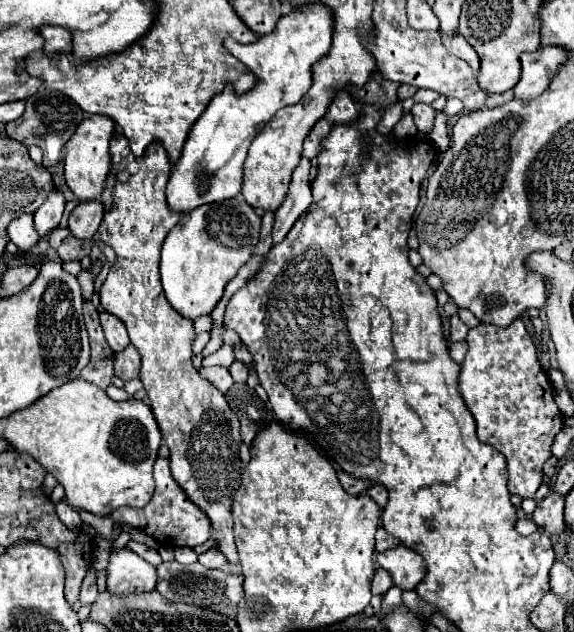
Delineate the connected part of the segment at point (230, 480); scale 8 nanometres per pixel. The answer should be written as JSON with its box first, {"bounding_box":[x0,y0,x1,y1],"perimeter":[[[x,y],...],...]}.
{"bounding_box":[58,133,242,563],"perimeter":[[[114,133],[110,141],[110,155],[112,155],[112,167],[110,175],[106,179],[104,193],[100,197],[104,205],[104,219],[100,223],[100,229],[96,235],[88,241],[80,241],[72,235],[68,235],[62,245],[58,247],[60,261],[72,261],[72,253],[80,253],[80,249],[90,249],[94,243],[104,243],[116,253],[116,261],[110,267],[110,273],[106,281],[100,287],[100,305],[104,311],[114,313],[128,329],[132,345],[138,349],[142,357],[142,369],[140,369],[140,381],[144,383],[144,389],[150,397],[150,409],[158,421],[158,427],[162,431],[162,437],[170,449],[170,469],[178,485],[186,491],[186,495],[210,517],[212,521],[212,539],[218,541],[218,549],[228,557],[230,563],[238,563],[238,553],[232,537],[232,499],[240,487],[242,479],[242,461],[240,461],[240,423],[236,413],[226,403],[226,397],[222,391],[216,391],[204,377],[200,377],[198,369],[192,365],[192,343],[196,339],[194,333],[194,321],[188,317],[180,317],[178,311],[168,303],[162,291],[158,263],[160,263],[160,249],[170,233],[170,229],[180,221],[182,213],[172,211],[166,203],[166,183],[172,169],[172,163],[168,159],[166,149],[162,143],[152,143],[148,151],[144,151],[142,157],[132,155],[128,139],[122,133]]]}

